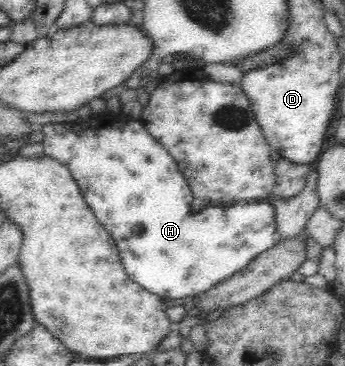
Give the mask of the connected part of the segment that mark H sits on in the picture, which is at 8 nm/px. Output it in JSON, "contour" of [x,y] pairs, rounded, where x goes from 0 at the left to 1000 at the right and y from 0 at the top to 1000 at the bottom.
{"contour":[[[322,311],[322,344],[316,350],[310,339],[313,317],[284,317],[275,322],[275,350],[264,350],[264,339],[229,339],[229,333],[203,331],[186,336],[142,336],[128,339],[122,361],[130,377],[122,388],[128,396],[128,423],[157,432],[171,440],[183,454],[200,462],[200,470],[217,486],[217,497],[229,505],[229,519],[246,544],[246,552],[258,560],[258,568],[270,577],[281,607],[293,609],[293,617],[304,620],[304,628],[316,628],[316,642],[328,639],[322,650],[339,661],[339,678],[345,678],[345,694],[351,694],[351,710],[362,716],[362,738],[374,738],[374,760],[386,760],[386,770],[414,770],[409,781],[420,781],[420,792],[443,792],[443,803],[464,809],[467,817],[536,817],[539,811],[559,811],[580,801],[594,801],[600,792],[617,787],[629,776],[649,770],[658,760],[675,754],[687,743],[704,740],[710,727],[722,724],[733,708],[745,705],[751,694],[762,694],[780,675],[797,672],[806,664],[800,639],[800,607],[797,577],[791,577],[791,560],[777,546],[757,546],[745,552],[728,549],[687,549],[658,563],[646,560],[606,560],[588,566],[577,579],[565,579],[557,566],[559,533],[554,530],[554,514],[548,514],[542,492],[536,492],[533,475],[525,475],[513,445],[504,432],[490,423],[490,415],[478,410],[478,402],[467,396],[452,377],[443,377],[441,366],[420,352],[420,342],[400,325],[362,325],[351,311],[345,317],[328,317]]]}

